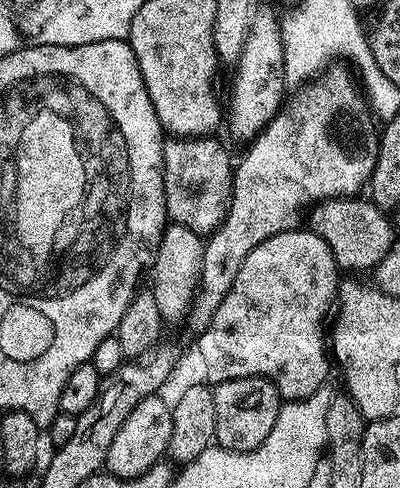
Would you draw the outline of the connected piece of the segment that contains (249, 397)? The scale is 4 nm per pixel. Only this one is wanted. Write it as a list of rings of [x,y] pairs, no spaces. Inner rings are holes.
[[[243,377],[223,381],[212,389],[214,395],[215,444],[230,451],[254,451],[274,428],[282,404],[276,385],[266,377]]]

